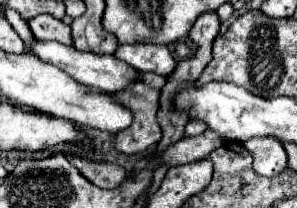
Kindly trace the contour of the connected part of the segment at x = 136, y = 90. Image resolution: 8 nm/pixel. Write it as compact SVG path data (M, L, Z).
M138 80L110 96L134 116L134 122L128 128L114 134L114 148L118 152L138 154L160 142L160 126L156 122L160 90L154 90Z

